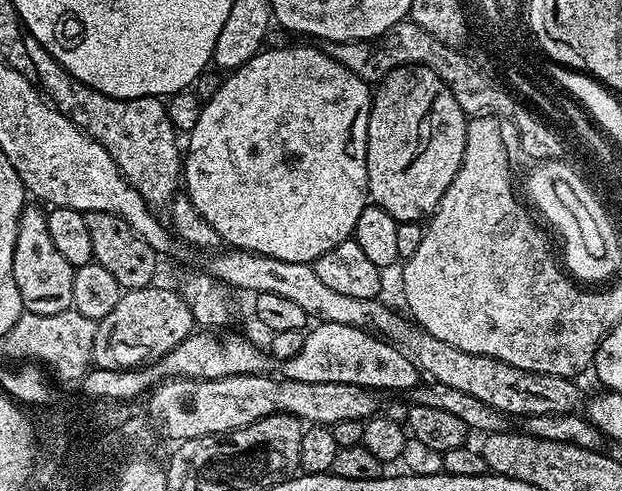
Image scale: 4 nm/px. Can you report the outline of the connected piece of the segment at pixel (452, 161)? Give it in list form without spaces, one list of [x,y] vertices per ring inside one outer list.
[[[402,65],[378,82],[371,99],[367,132],[367,192],[374,204],[380,205],[397,222],[422,222],[430,218],[441,203],[441,195],[453,183],[465,155],[469,118],[461,111],[453,91],[424,65]]]

